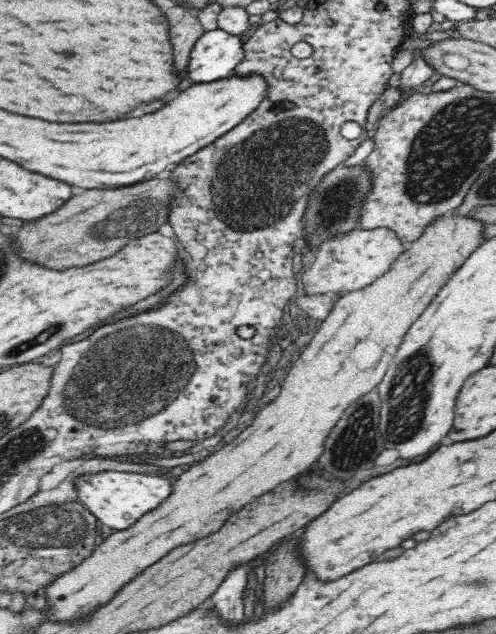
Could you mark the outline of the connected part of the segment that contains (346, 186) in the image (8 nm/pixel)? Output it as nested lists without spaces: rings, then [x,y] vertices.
[[[364,162],[352,167],[338,163],[327,172],[311,190],[310,196],[307,196],[307,207],[303,216],[303,240],[307,240],[310,246],[319,247],[328,238],[336,238],[359,228],[362,204],[372,190],[372,178],[372,171]]]

